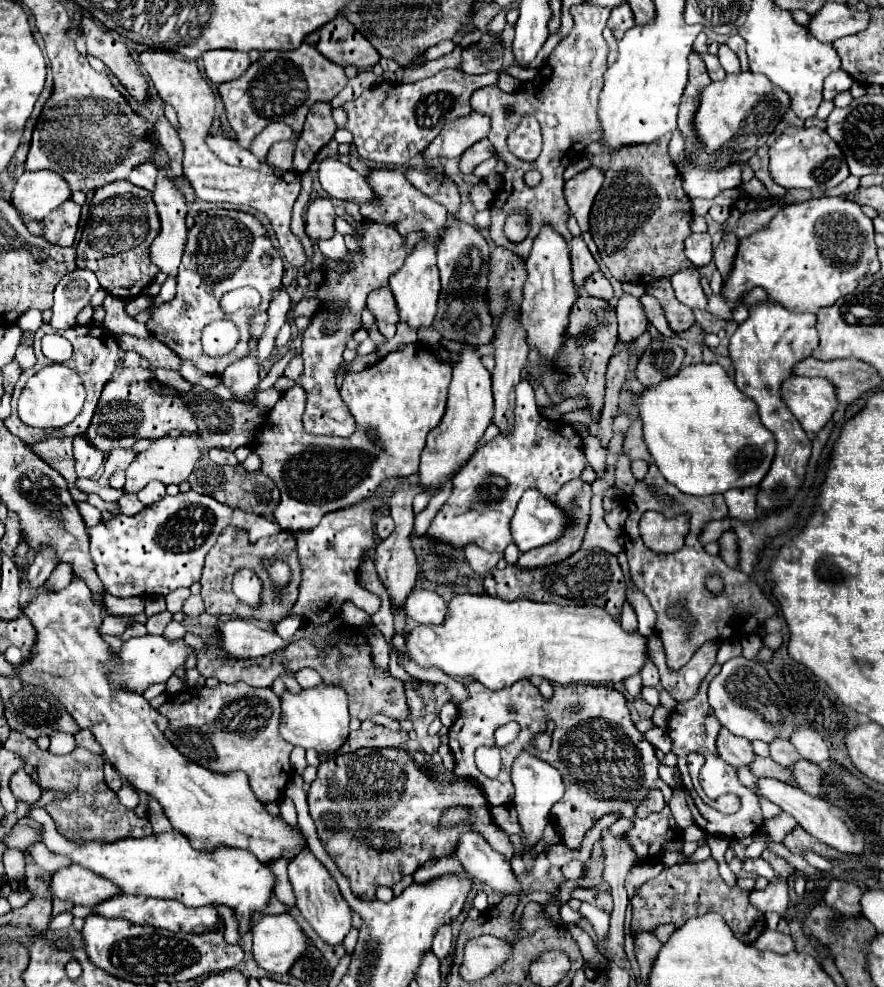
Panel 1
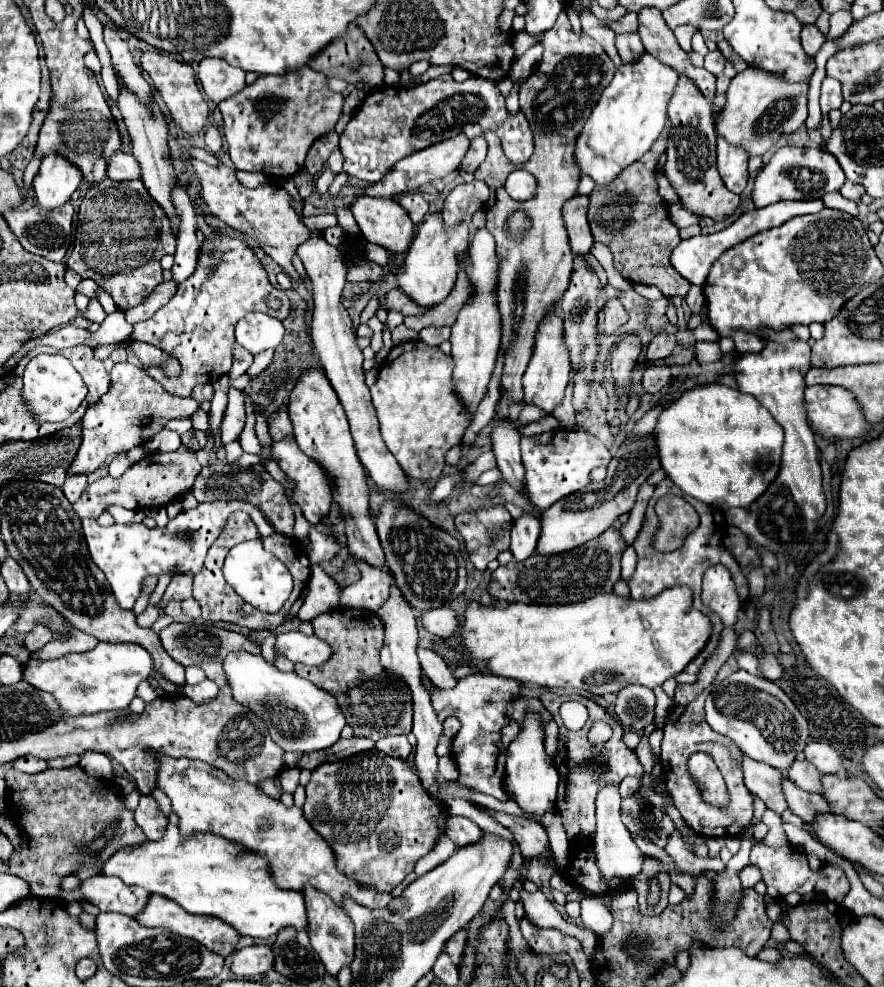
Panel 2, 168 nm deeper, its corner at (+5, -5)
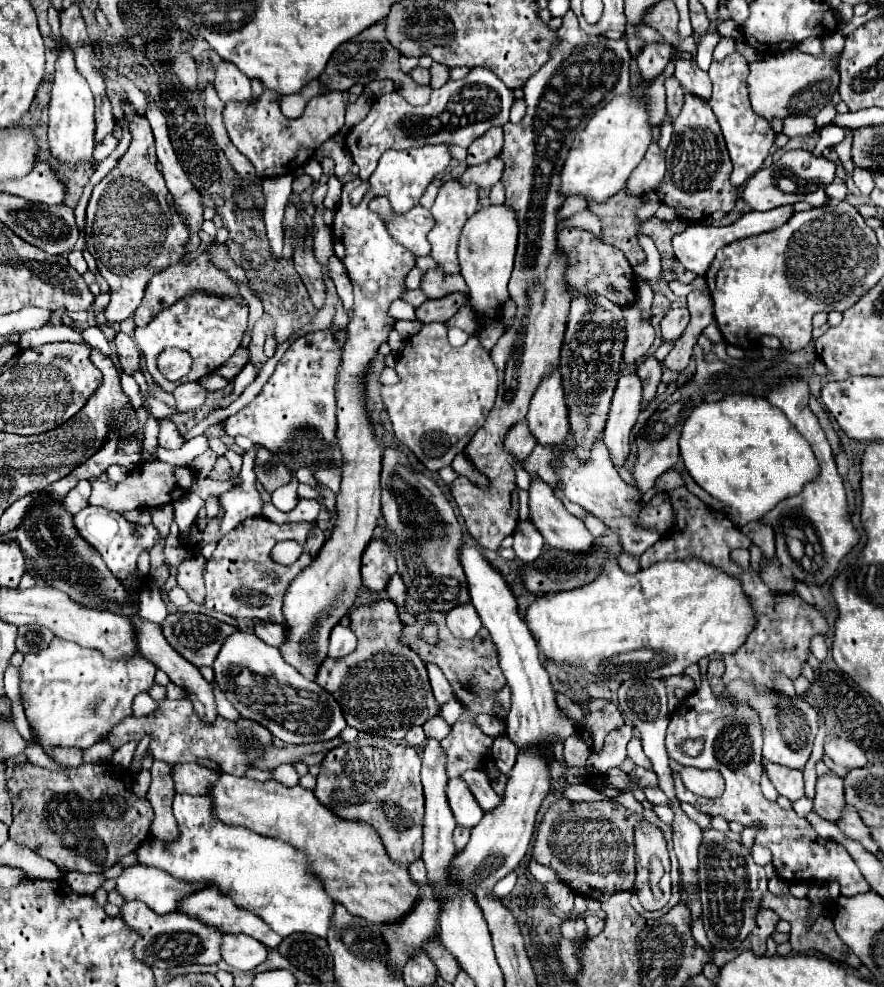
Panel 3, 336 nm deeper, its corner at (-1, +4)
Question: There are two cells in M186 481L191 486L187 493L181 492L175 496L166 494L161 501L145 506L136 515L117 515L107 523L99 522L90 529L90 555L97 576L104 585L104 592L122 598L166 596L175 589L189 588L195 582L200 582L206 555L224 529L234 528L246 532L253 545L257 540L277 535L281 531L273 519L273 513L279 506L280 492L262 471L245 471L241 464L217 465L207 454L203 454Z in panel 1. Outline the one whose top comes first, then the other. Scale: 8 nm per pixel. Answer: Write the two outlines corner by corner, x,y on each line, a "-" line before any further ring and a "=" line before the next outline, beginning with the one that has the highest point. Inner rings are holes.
203,454
197,460
186,481
189,482
192,491
213,497
213,500
246,513
256,513
267,518
273,518
273,513
279,506
279,489
262,471
245,471
241,464
235,466
217,465
210,460
207,454
=
190,490
175,496
166,494
136,515
117,515
107,523
99,522
88,532
90,555
104,592
110,596
166,596
175,589
200,582
207,553
228,528
246,532
253,545
281,531
273,518
233,509

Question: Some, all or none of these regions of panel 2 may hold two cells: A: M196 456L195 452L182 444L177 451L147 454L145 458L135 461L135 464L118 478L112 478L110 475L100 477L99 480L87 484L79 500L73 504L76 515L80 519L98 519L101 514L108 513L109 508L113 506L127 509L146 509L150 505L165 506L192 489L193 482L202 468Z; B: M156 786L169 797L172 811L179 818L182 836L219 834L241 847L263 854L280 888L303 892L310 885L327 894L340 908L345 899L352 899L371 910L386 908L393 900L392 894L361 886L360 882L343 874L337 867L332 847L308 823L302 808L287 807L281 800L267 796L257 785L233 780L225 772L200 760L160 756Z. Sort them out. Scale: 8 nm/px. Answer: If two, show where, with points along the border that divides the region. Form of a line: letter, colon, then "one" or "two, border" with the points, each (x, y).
A: one
B: one

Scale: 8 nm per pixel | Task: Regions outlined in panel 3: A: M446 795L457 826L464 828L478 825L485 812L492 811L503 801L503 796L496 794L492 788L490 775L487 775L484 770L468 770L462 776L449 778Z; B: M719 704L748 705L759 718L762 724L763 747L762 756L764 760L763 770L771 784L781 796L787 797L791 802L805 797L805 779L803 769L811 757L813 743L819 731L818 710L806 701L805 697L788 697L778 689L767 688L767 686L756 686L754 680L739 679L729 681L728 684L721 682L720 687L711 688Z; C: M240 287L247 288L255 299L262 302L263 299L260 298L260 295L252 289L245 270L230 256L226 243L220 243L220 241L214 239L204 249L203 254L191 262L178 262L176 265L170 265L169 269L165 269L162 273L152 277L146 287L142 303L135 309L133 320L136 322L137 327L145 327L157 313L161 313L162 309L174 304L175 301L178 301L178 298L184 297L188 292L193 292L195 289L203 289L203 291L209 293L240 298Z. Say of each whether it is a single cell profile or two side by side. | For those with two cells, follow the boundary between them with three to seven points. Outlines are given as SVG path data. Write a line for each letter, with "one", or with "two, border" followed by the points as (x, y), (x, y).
A: two, border (460, 776), (466, 781), (471, 794), (484, 812)
B: two, border (764, 762), (778, 762), (802, 770)
C: two, border (203, 254), (221, 271), (238, 288)

